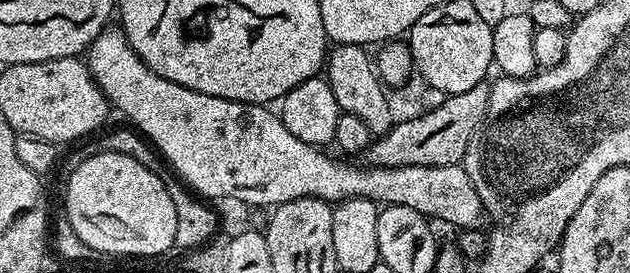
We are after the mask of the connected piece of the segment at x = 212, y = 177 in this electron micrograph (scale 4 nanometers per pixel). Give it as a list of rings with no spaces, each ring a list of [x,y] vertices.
[[[108,26],[101,34],[97,34],[97,38],[85,53],[85,63],[95,79],[95,85],[106,96],[108,105],[114,111],[116,108],[117,111],[124,112],[132,120],[130,123],[154,145],[164,161],[178,173],[183,183],[200,197],[215,201],[232,196],[243,204],[276,206],[291,199],[300,199],[302,196],[314,196],[328,202],[352,200],[363,196],[380,206],[388,204],[413,206],[413,210],[417,210],[422,216],[435,222],[444,220],[445,223],[457,228],[456,230],[478,229],[484,223],[483,203],[481,198],[477,198],[477,190],[473,190],[473,182],[469,182],[469,174],[464,170],[462,163],[449,166],[358,168],[355,165],[358,163],[348,162],[343,158],[330,160],[323,153],[326,151],[320,150],[316,145],[301,142],[301,138],[293,138],[293,134],[285,130],[282,119],[276,113],[274,116],[270,112],[272,110],[270,107],[217,98],[213,94],[201,94],[197,90],[189,90],[185,86],[169,82],[169,78],[161,78],[161,74],[149,70],[149,66],[141,62],[141,58],[135,53],[133,46],[129,46],[123,29],[119,26]]]

